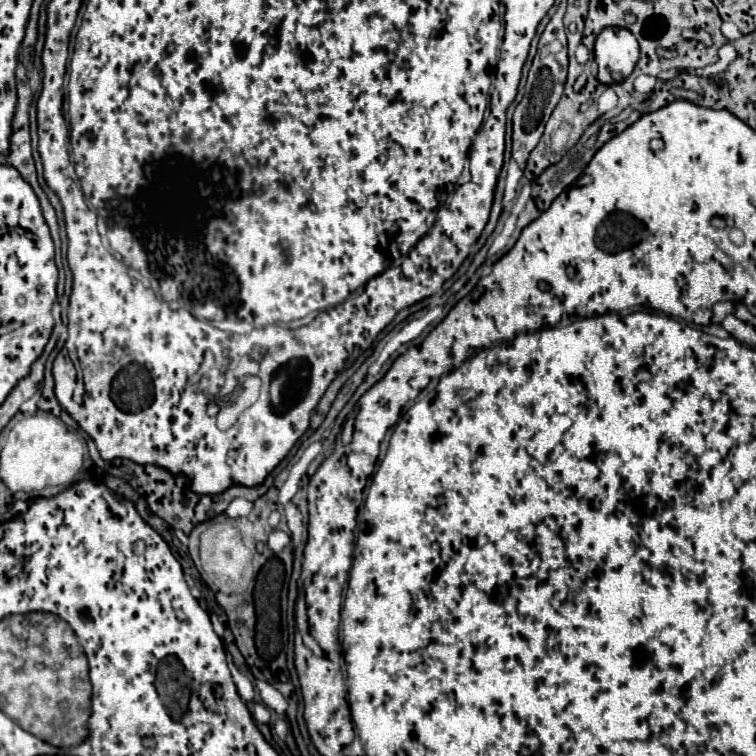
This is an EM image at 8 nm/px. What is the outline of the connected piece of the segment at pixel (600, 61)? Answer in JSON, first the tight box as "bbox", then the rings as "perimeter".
{"bbox":[595,27,639,85],"perimeter":[[[607,27],[595,41],[595,63],[599,67],[597,79],[605,85],[619,83],[631,75],[639,61],[639,43],[631,31],[621,27]]]}

